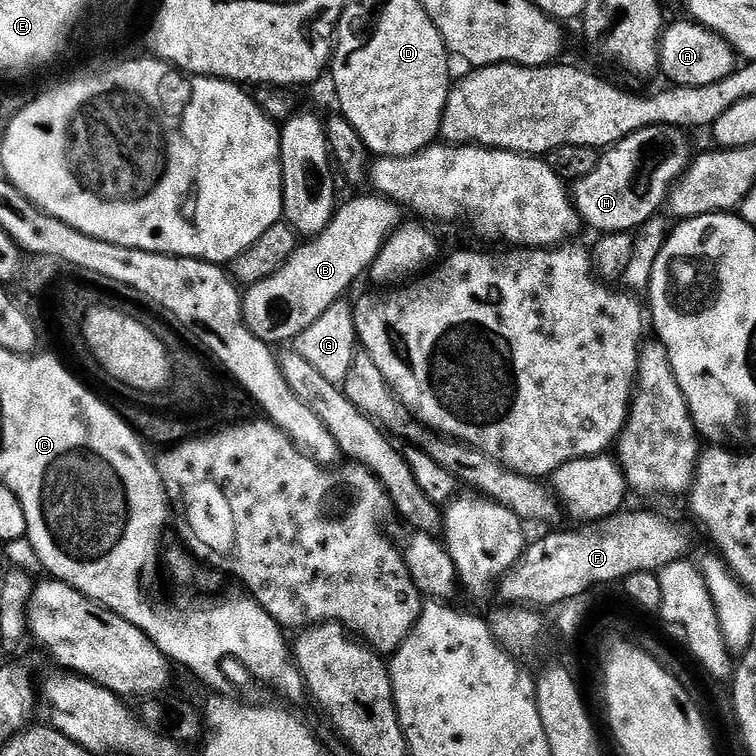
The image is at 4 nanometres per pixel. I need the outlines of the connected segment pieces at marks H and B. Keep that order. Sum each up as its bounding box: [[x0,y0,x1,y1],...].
[[570,125,694,233],[243,194,392,346]]

